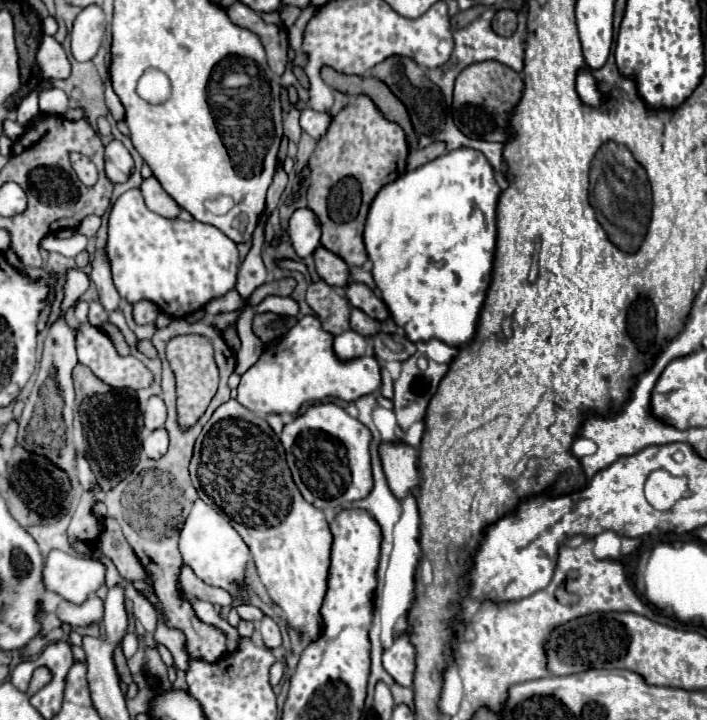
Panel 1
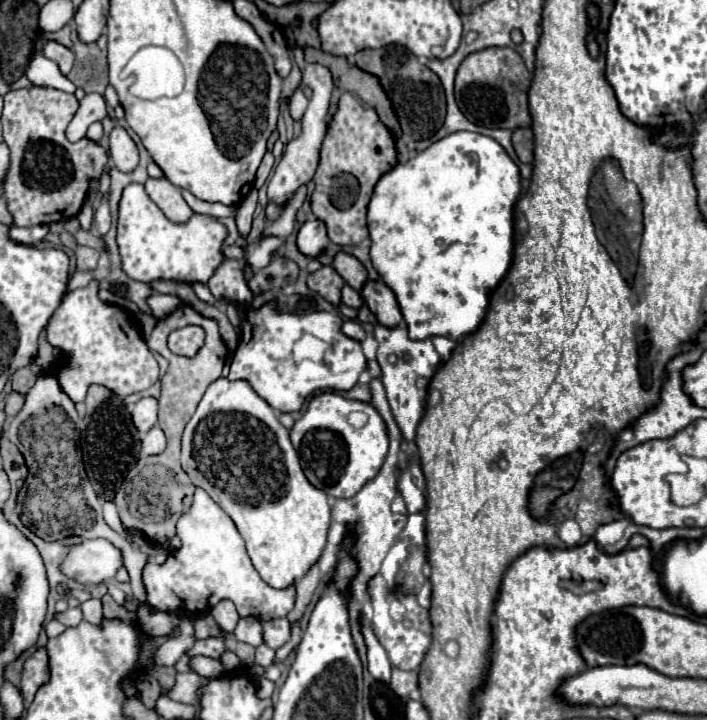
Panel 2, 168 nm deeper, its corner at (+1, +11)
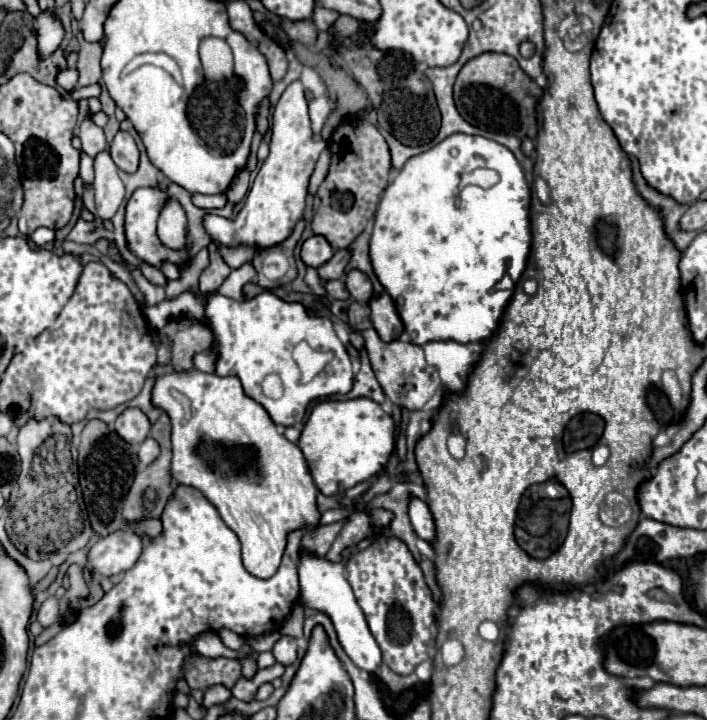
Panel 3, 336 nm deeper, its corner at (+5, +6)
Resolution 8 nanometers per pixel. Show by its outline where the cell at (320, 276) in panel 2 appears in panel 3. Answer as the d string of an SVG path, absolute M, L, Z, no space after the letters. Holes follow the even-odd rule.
M340 249L334 253L334 257L324 263L322 267L318 267L318 275L322 281L328 281L328 279L342 279L344 277L344 267L348 265L350 261L350 251L348 249Z

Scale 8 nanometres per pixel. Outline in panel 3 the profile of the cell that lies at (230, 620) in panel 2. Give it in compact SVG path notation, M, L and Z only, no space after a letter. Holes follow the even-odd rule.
M222 629L222 631L220 631L220 639L222 639L222 643L224 643L226 647L230 647L230 649L240 649L242 643L244 643L244 639L242 639L240 635L236 635L236 633L228 631L228 629Z

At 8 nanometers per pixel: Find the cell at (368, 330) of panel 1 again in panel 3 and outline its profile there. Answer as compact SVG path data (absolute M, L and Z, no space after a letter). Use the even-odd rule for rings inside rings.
M324 281L324 289L328 291L328 295L330 297L334 297L334 299L348 299L350 297L350 293L346 291L346 285L344 285L344 281Z

